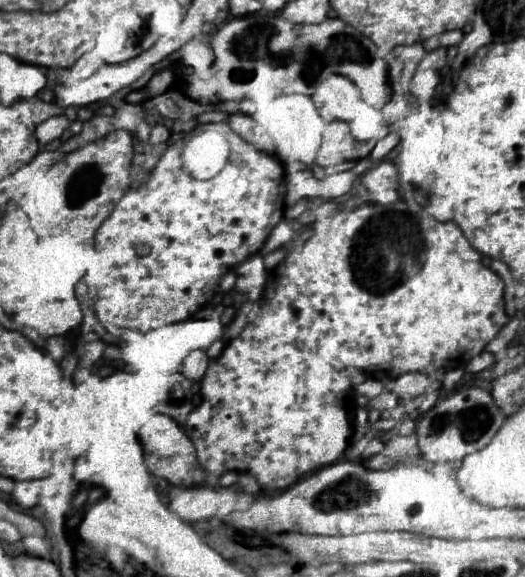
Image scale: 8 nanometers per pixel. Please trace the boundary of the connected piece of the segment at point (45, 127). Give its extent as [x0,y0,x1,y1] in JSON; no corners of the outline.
[36,115,70,147]

